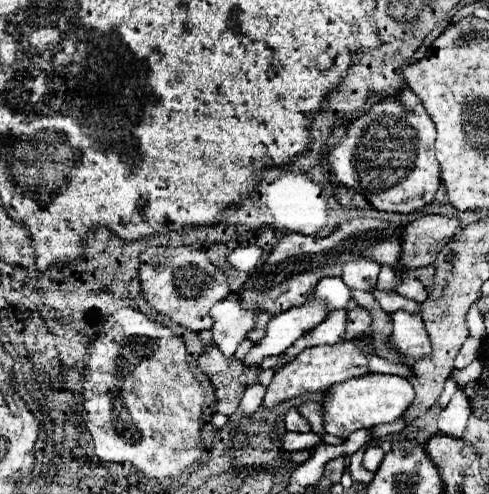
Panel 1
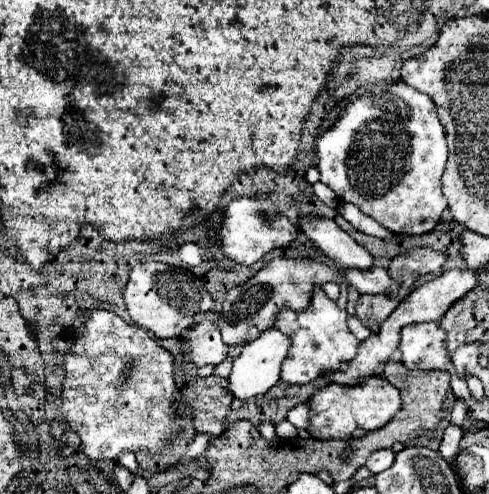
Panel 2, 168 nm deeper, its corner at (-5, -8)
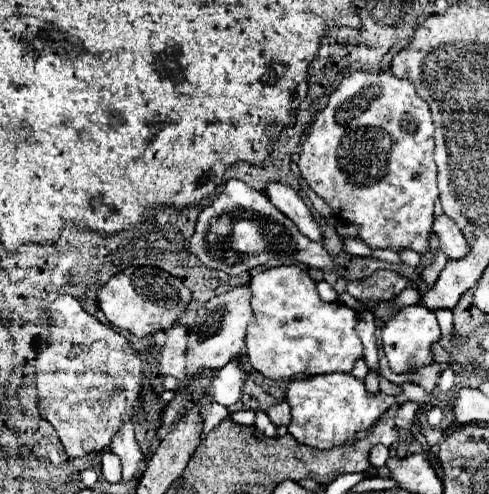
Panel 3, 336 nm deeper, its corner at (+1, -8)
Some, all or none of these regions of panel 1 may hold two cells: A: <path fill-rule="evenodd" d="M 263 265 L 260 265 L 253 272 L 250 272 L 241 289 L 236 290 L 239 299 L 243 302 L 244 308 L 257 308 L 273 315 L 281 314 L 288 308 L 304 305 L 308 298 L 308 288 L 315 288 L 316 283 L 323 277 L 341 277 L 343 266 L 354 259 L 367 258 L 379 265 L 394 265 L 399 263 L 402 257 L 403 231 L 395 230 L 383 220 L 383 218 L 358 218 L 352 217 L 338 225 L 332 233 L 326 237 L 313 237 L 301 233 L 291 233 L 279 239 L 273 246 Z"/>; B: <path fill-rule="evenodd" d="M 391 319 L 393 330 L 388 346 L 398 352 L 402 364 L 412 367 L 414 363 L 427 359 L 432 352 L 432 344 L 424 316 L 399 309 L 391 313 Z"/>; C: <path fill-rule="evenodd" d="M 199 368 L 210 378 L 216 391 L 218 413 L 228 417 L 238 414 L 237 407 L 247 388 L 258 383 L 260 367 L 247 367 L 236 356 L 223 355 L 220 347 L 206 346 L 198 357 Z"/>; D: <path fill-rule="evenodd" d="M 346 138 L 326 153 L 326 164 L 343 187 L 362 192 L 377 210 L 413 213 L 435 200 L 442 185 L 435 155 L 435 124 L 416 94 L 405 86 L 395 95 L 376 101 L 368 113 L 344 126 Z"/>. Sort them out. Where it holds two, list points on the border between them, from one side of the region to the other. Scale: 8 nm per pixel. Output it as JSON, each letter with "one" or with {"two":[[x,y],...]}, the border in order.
{"A":"one","B":"one","C":"one","D":"one"}

